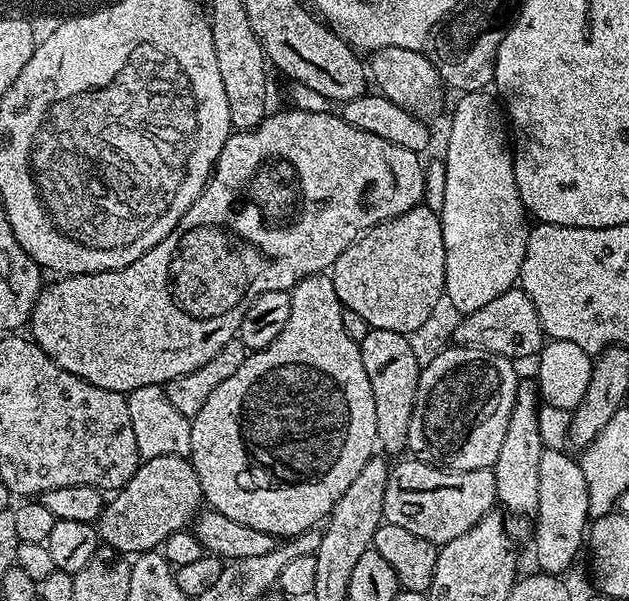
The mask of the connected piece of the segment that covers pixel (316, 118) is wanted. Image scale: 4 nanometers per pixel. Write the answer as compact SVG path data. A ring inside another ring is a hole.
M288 108L266 114L265 119L250 130L239 130L230 133L227 144L223 144L223 152L217 158L205 190L187 208L181 217L181 222L162 242L155 244L139 260L127 264L118 270L104 270L98 274L70 274L58 277L44 287L37 298L33 311L27 323L28 333L51 360L59 368L95 384L95 388L107 388L111 392L119 392L128 396L133 390L147 388L148 386L164 387L166 382L175 380L179 376L187 376L187 372L195 372L195 368L203 368L207 360L223 348L233 338L238 337L241 321L251 308L251 304L263 292L276 290L292 291L293 287L312 274L324 274L339 260L339 256L352 242L357 241L361 235L366 234L373 226L383 224L411 208L422 205L425 197L425 169L420 162L418 151L411 148L399 148L399 144L391 144L391 140L383 140L383 136L371 136L371 132L363 132L363 128L355 128L341 118L340 113L328 114L324 109L319 112L307 112L296 108Z

